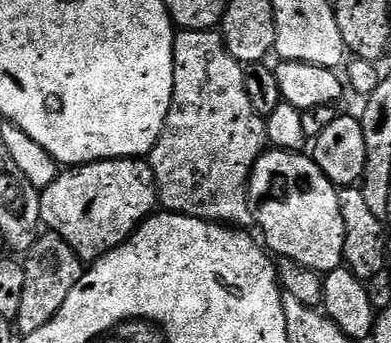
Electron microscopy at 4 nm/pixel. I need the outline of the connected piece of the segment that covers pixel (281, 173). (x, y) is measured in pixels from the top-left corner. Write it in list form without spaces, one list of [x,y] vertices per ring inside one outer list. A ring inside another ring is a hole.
[[[281,150],[263,152],[250,171],[248,199],[250,211],[254,213],[254,224],[262,231],[261,239],[265,247],[275,257],[291,260],[319,274],[339,271],[344,264],[345,222],[338,201],[338,191],[309,155]]]

